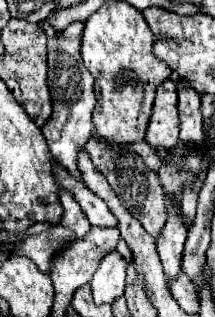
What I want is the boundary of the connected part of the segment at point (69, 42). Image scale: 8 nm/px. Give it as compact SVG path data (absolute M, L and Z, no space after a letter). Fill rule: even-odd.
M73 22L67 28L61 30L63 36L51 36L47 40L47 84L53 98L53 114L41 128L49 150L53 158L63 164L73 176L79 178L77 170L77 150L91 138L93 130L93 108L95 108L95 92L93 92L93 76L89 76L89 70L83 66L81 60L81 34L83 34L83 22Z

